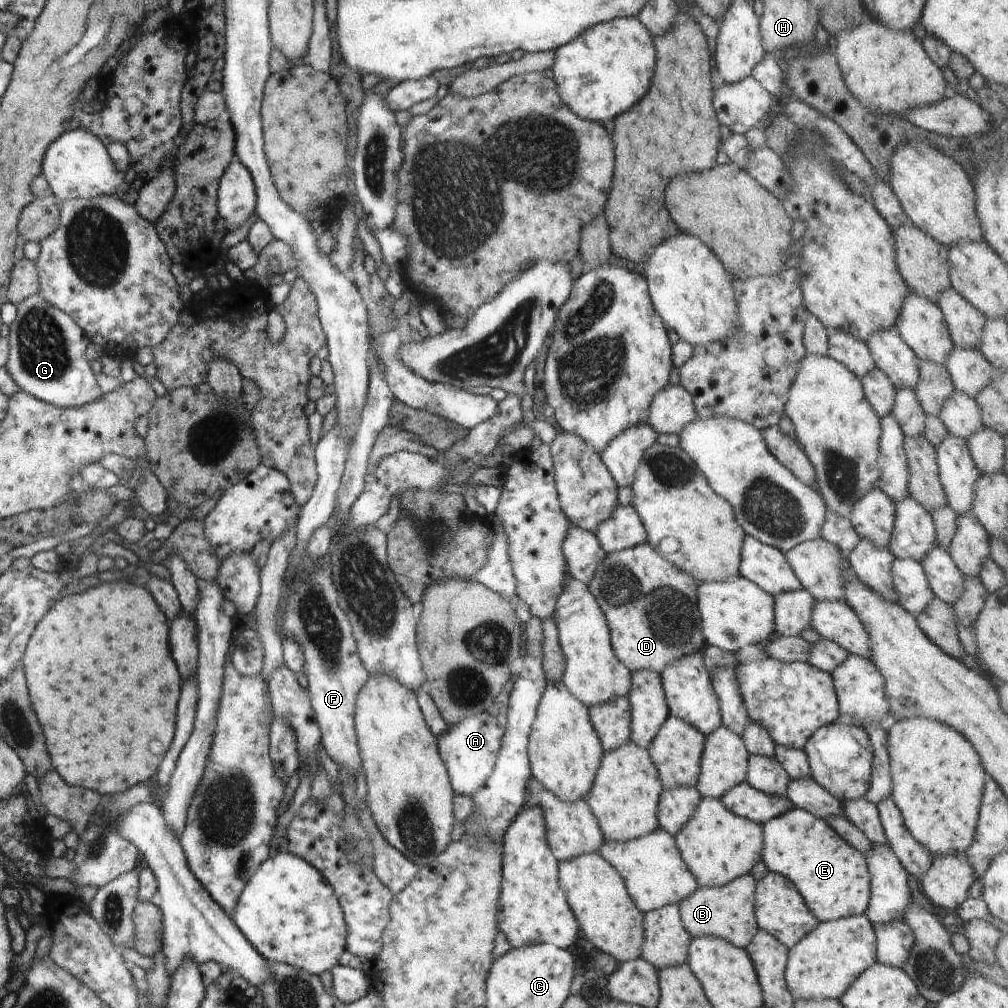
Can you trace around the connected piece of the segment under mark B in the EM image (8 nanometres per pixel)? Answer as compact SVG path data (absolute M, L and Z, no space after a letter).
M751 874L740 876L724 886L698 887L694 894L679 902L679 913L682 926L691 938L716 936L734 944L736 948L745 949L758 932L755 917L756 881Z

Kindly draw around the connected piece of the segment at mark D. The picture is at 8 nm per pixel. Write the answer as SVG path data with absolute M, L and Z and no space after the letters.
M646 541L640 546L607 554L596 566L594 578L587 587L606 617L616 658L630 671L652 670L661 675L668 664L690 656L706 645L698 608L697 585L689 574L669 563Z

